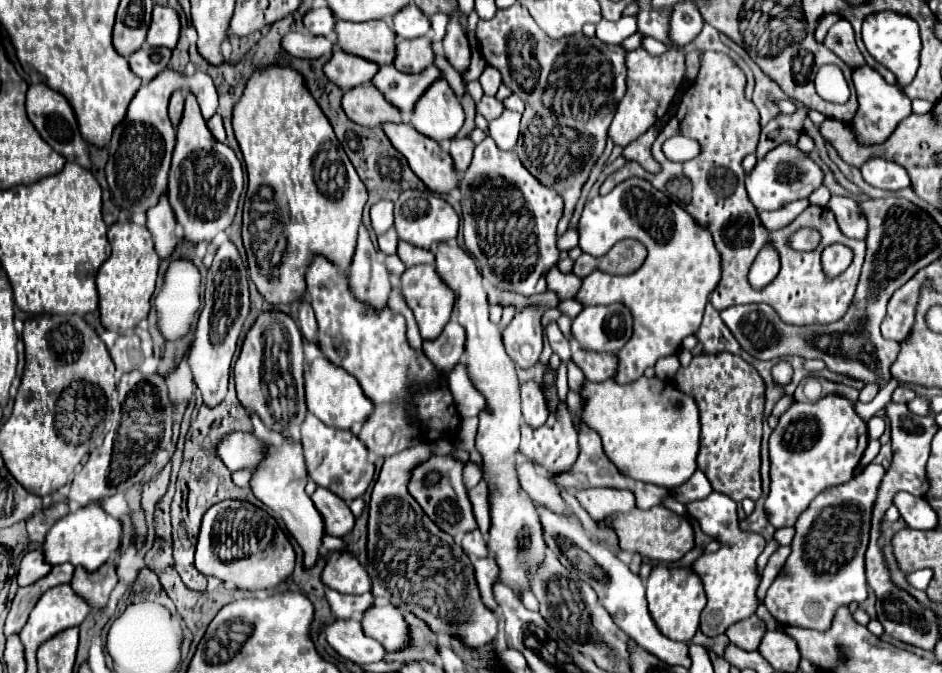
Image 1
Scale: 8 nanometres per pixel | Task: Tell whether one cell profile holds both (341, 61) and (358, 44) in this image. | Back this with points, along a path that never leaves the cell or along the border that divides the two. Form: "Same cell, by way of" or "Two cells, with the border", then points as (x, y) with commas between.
Two cells, with the border (337, 46), (344, 49), (345, 52), (365, 57), (366, 59), (372, 60), (373, 62), (376, 62), (380, 65)

